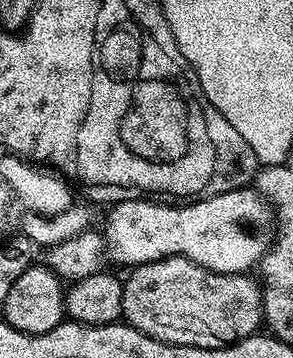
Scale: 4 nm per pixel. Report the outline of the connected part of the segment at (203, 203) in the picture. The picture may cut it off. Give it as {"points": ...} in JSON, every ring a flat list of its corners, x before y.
{"points":[[255,189,231,190,216,194,213,198,189,201,187,204,168,204,159,206,159,201,145,200,132,196,129,202,120,202,108,214,108,223,102,227,104,249,107,257,120,266,135,268,143,262,157,262,163,258,173,258,181,254,186,260,194,260,207,270,219,274,243,274,251,271,251,266,263,259,270,245,270,231,274,226,274,216,268,204]]}

